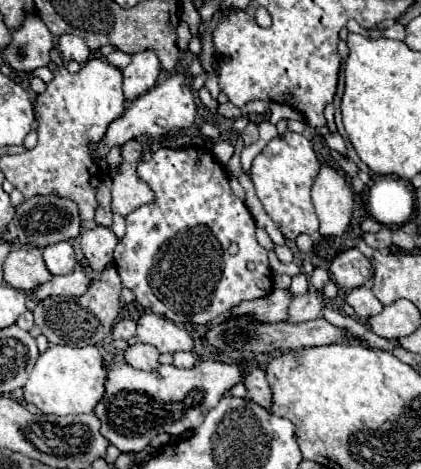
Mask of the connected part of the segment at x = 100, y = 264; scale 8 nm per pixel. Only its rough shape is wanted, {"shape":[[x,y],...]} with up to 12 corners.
{"shape":[[95,226],[81,234],[81,250],[93,270],[113,262],[117,236]]}

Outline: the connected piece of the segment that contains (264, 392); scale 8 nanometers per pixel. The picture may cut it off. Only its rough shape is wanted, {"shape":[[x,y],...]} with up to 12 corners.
{"shape":[[245,362],[249,398],[263,408],[271,408],[271,386],[265,372]]}

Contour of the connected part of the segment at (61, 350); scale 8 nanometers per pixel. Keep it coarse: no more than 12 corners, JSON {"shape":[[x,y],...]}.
{"shape":[[51,346],[23,390],[43,414],[89,414],[105,394],[97,346]]}

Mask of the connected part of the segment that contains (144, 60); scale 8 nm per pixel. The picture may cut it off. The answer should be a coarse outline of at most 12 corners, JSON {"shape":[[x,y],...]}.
{"shape":[[151,50],[123,68],[123,94],[135,100],[157,84],[159,60]]}

